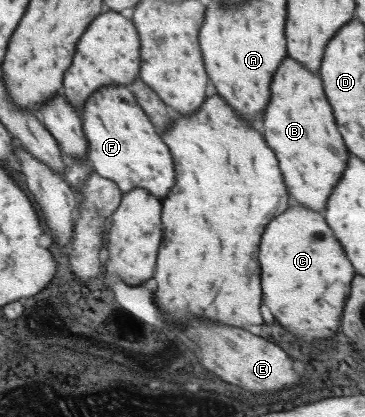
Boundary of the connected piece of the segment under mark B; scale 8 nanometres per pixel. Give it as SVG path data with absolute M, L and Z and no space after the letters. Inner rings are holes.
M282 59L282 65L278 66L278 71L274 71L272 81L270 81L270 99L264 107L262 115L264 125L264 141L266 145L274 151L278 159L278 168L282 175L282 183L286 187L286 193L290 198L290 203L296 201L296 204L310 209L310 211L324 212L326 199L330 191L337 185L344 167L346 167L347 151L334 123L332 109L322 91L322 81L319 74L306 71L302 63L296 63L292 59Z

